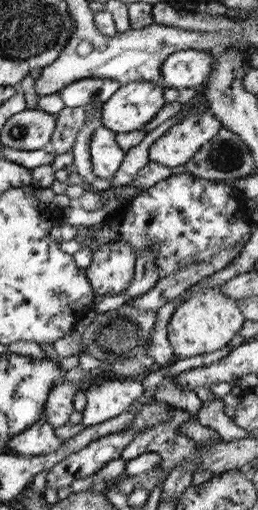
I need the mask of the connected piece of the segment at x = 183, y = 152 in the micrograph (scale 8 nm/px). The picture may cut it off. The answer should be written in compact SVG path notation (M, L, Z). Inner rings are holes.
M209 111L178 121L159 135L147 149L150 162L179 171L193 155L221 128Z

